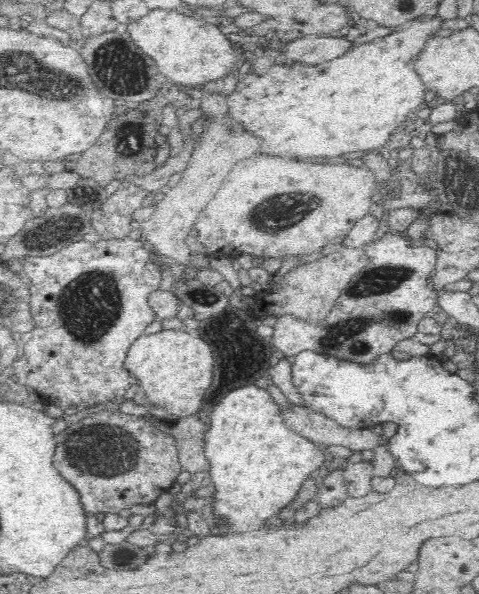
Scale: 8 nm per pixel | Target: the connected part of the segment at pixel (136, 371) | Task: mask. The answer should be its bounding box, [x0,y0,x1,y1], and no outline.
[123,329,213,416]

